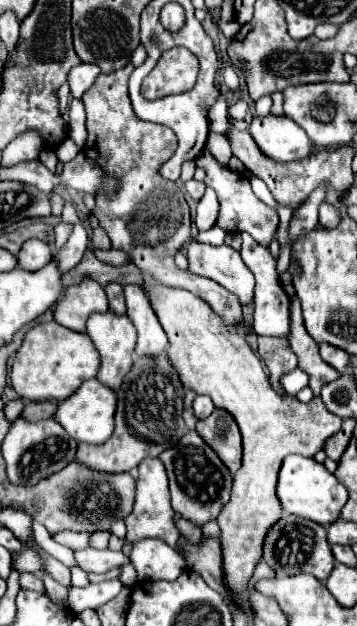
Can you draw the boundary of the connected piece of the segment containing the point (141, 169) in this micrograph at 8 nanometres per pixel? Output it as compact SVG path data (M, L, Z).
M127 64L117 72L99 74L93 88L83 94L89 132L85 154L97 160L109 176L117 176L121 180L121 188L113 196L97 196L97 208L93 214L97 216L99 226L111 238L113 248L125 250L145 276L149 274L161 284L193 292L205 300L224 322L241 326L242 306L234 294L209 278L179 270L173 262L175 248L183 246L191 238L189 204L181 188L175 182L161 178L157 170L165 160L173 156L177 148L177 136L159 124L141 122L133 114L127 94L127 80L133 68L133 64Z

